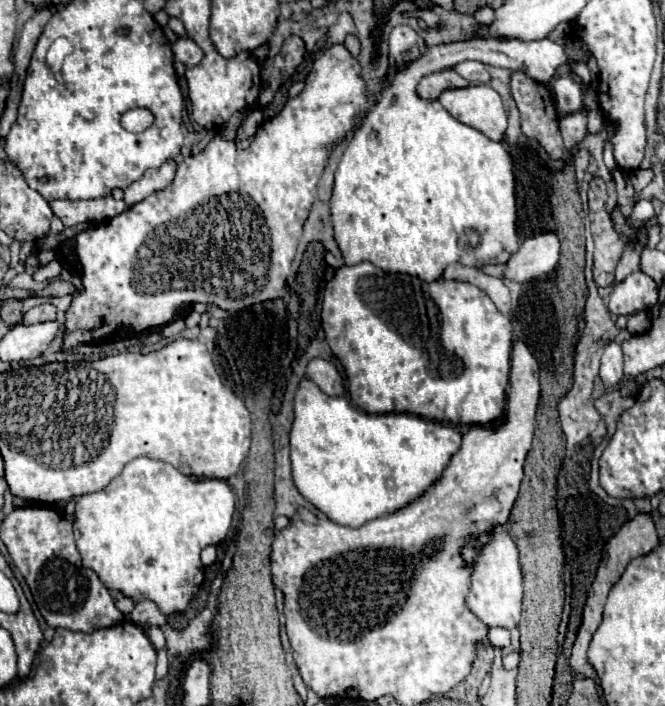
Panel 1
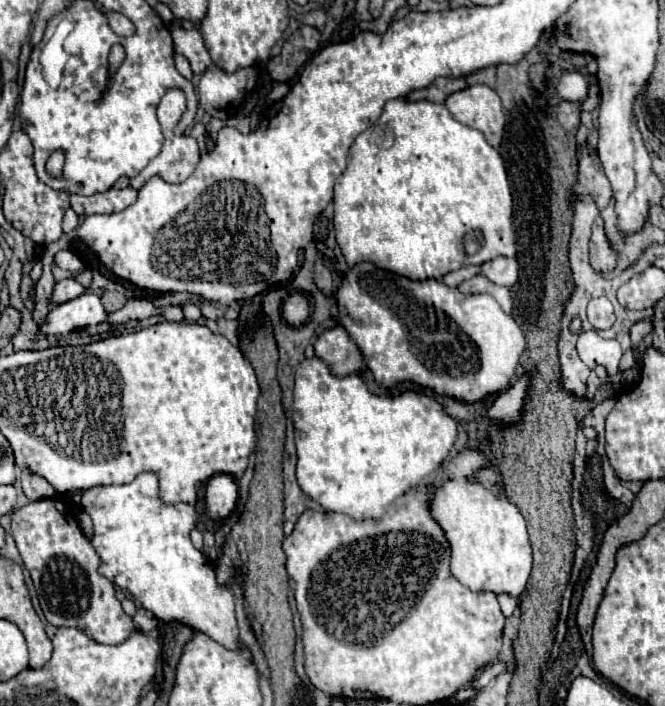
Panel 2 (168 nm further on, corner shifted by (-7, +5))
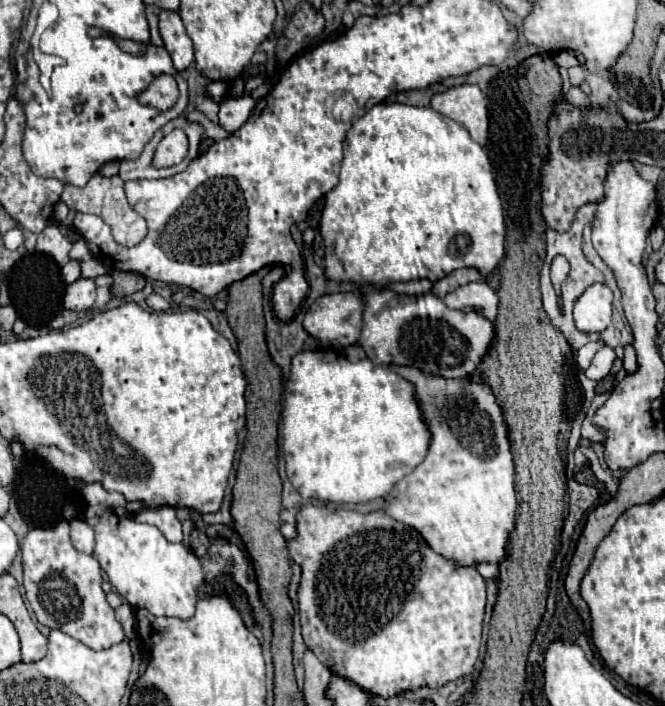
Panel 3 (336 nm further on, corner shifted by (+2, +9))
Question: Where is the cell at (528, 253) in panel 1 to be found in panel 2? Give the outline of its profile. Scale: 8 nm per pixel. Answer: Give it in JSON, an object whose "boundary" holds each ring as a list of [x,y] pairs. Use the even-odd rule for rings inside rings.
{"boundary":[[[497,257],[493,261],[483,263],[481,267],[481,275],[485,275],[487,279],[491,279],[497,285],[505,285],[511,287],[517,283],[519,277],[519,263],[515,257]]]}

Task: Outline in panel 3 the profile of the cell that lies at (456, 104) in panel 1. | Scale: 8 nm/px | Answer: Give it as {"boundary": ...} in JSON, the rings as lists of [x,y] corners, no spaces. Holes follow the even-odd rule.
{"boundary":[[[458,85],[444,93],[432,97],[430,107],[444,117],[454,119],[462,127],[468,129],[470,137],[478,145],[486,145],[488,141],[488,107],[486,97],[476,85]]]}

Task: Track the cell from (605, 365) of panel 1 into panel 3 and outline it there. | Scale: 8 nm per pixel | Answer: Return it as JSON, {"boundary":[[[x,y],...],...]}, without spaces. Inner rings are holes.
{"boundary":[[[592,341],[592,343],[586,343],[584,347],[578,349],[578,355],[576,355],[576,363],[582,367],[582,369],[588,369],[592,357],[596,355],[596,351],[602,347],[602,341]]]}

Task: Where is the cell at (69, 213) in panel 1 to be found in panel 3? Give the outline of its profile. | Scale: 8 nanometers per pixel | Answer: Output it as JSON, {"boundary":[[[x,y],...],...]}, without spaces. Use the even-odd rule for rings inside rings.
{"boundary":[[[96,173],[84,187],[76,187],[76,185],[64,185],[64,193],[60,197],[70,209],[80,211],[80,213],[94,213],[98,217],[102,217],[112,229],[114,229],[114,239],[120,245],[132,247],[136,243],[140,243],[146,233],[148,233],[148,225],[146,221],[128,205],[126,195],[124,195],[124,181],[118,175],[112,177],[104,177],[100,173]]]}

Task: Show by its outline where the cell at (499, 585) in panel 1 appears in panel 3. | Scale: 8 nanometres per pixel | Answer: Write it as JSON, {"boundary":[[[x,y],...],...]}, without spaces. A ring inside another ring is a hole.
{"boundary":[[[390,365],[390,369],[414,385],[414,399],[422,411],[424,423],[428,425],[430,445],[426,459],[412,473],[402,477],[384,497],[384,513],[416,529],[434,551],[448,559],[466,567],[474,567],[476,561],[498,565],[498,561],[508,555],[508,537],[514,529],[518,501],[514,491],[514,461],[508,441],[508,425],[504,421],[502,407],[496,403],[492,387],[472,381],[470,375],[446,379],[416,367]]]}

